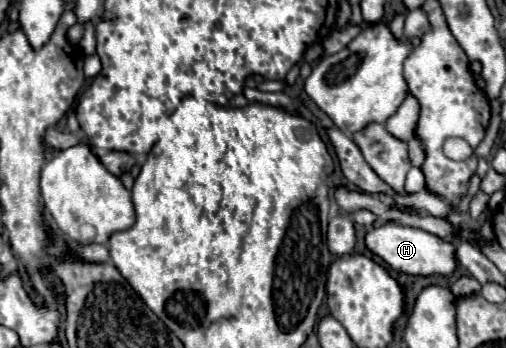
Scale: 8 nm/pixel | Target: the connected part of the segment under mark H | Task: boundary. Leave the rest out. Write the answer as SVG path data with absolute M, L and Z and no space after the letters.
M386 223L382 227L376 227L366 233L366 247L398 273L450 275L456 269L452 245L432 233L424 233L422 229L414 229L414 227L404 227L404 225L396 225L396 223Z

